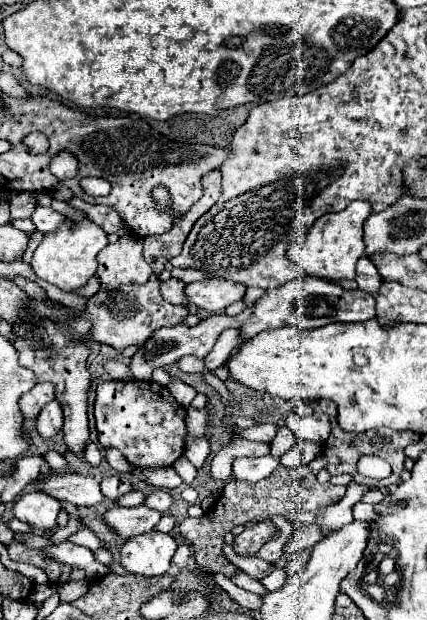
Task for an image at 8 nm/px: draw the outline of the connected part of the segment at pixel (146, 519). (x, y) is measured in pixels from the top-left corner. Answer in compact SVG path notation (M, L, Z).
M140 505L140 507L132 507L132 509L112 507L104 513L102 519L112 531L116 531L122 537L122 541L128 541L134 535L152 531L156 527L156 523L160 521L160 517L162 517L160 511Z

